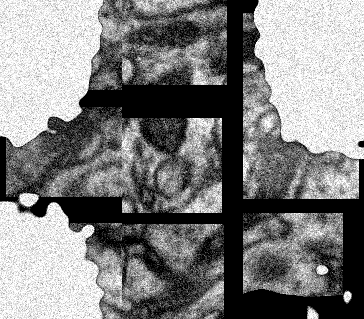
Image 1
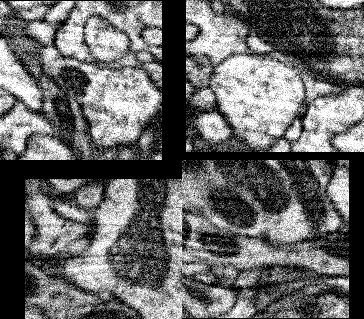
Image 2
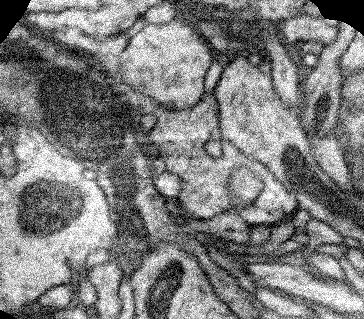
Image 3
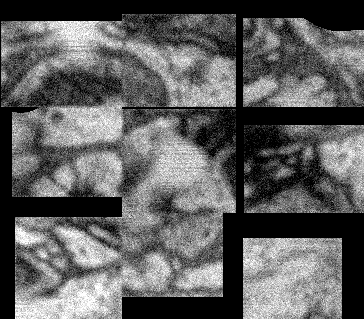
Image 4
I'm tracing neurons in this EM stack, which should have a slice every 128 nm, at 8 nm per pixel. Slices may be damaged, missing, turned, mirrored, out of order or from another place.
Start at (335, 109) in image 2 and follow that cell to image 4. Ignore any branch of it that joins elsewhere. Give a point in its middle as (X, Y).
(100, 174)

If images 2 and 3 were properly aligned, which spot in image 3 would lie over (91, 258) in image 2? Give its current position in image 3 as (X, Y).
(84, 222)

